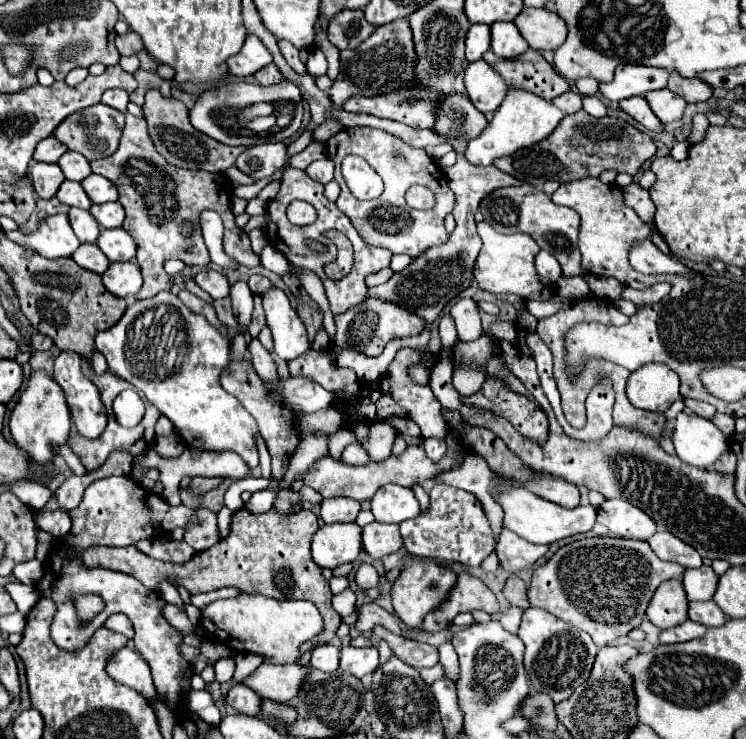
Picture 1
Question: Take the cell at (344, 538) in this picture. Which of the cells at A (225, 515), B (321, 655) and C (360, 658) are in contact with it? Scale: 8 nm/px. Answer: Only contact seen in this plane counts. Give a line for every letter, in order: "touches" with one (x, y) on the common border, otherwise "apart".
A: apart
B: apart
C: apart

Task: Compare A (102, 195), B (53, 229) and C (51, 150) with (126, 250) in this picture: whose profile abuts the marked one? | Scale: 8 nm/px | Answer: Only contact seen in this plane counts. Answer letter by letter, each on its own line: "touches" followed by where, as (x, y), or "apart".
A: apart
B: apart
C: apart

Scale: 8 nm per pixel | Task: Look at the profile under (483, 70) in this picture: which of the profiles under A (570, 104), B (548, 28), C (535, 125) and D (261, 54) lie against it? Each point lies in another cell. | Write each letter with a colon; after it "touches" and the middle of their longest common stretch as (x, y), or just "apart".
A: apart
B: apart
C: touches (501, 101)
D: apart

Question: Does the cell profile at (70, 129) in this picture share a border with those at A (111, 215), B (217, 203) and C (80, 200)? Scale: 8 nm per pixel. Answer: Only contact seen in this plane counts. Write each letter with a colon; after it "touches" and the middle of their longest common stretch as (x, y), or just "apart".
A: apart
B: touches (118, 143)
C: apart

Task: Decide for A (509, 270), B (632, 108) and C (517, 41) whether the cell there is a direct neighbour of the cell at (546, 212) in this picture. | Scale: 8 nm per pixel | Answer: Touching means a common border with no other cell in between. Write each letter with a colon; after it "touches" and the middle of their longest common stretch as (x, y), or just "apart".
A: touches (513, 232)
B: apart
C: apart

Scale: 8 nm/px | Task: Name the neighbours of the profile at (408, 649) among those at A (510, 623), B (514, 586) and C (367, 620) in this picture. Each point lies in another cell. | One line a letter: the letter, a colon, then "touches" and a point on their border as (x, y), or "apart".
A: apart
B: apart
C: touches (385, 628)

